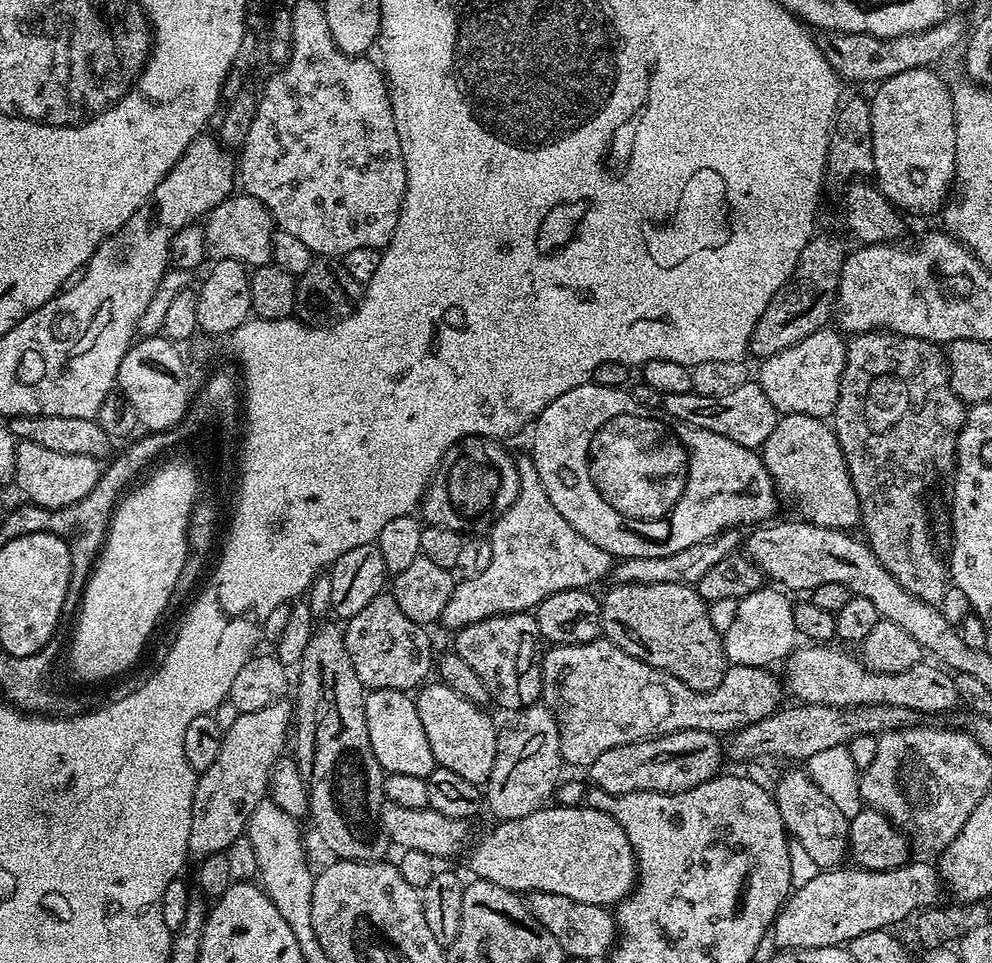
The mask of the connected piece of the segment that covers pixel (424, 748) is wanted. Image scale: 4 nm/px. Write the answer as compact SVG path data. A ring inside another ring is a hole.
M389 688L369 691L366 702L366 730L370 734L370 750L378 758L385 773L414 774L414 778L426 778L438 767L430 742L426 742L426 730L422 718L418 718L415 699L407 691Z

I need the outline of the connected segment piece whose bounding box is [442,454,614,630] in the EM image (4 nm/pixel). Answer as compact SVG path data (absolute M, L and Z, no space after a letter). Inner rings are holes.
M531 455L516 460L520 479L518 498L499 516L490 529L494 558L490 567L478 578L466 578L457 583L442 613L442 624L459 630L491 616L505 616L511 612L531 613L550 594L569 592L575 588L591 589L591 584L609 579L614 557L602 546L594 546L590 538L578 534L550 502L550 494L538 478Z

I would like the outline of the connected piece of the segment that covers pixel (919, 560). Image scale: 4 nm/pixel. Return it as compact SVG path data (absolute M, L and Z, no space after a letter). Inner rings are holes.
M877 330L874 332L857 332L847 341L846 366L844 367L844 377L840 383L840 393L836 403L836 411L830 417L832 431L835 432L838 442L842 446L842 454L846 458L848 473L852 475L854 490L858 494L860 503L860 524L863 539L868 548L886 566L886 570L898 583L910 590L910 594L917 596L922 602L943 605L944 595L950 592L950 573L946 567L945 557L936 553L936 548L932 545L932 528L928 525L928 508L924 505L924 495L928 492L928 479L931 478L935 468L940 472L951 473L956 462L956 439L960 436L960 431L964 425L966 415L966 405L958 398L958 394L952 389L952 383L948 377L948 361L941 345L922 338L913 336L899 336L896 332L885 332Z

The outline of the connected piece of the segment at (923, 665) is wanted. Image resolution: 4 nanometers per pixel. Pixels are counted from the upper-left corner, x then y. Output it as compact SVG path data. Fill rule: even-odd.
M808 642L803 646L805 648L797 647L783 665L787 691L789 688L801 704L825 704L839 708L885 704L908 708L913 714L948 712L958 704L959 694L955 689L953 673L945 670L939 663L921 662L898 674L882 674L869 672L864 667L863 660L853 653L852 657L840 648L832 648L836 646L829 646L824 642Z

